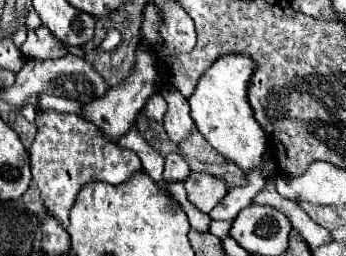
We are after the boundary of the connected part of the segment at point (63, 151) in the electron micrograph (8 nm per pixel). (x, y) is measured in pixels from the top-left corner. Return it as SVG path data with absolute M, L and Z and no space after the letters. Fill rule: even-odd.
M46 109L37 112L35 124L37 124L37 136L33 146L29 148L31 174L41 190L45 212L51 212L51 216L55 216L63 224L63 228L67 228L75 196L79 194L81 188L85 188L85 184L105 182L111 186L119 186L143 168L139 156L133 150L119 148L109 140L105 140L103 136L99 136L99 146L97 146L93 124L85 122L77 114L61 114L53 109Z

